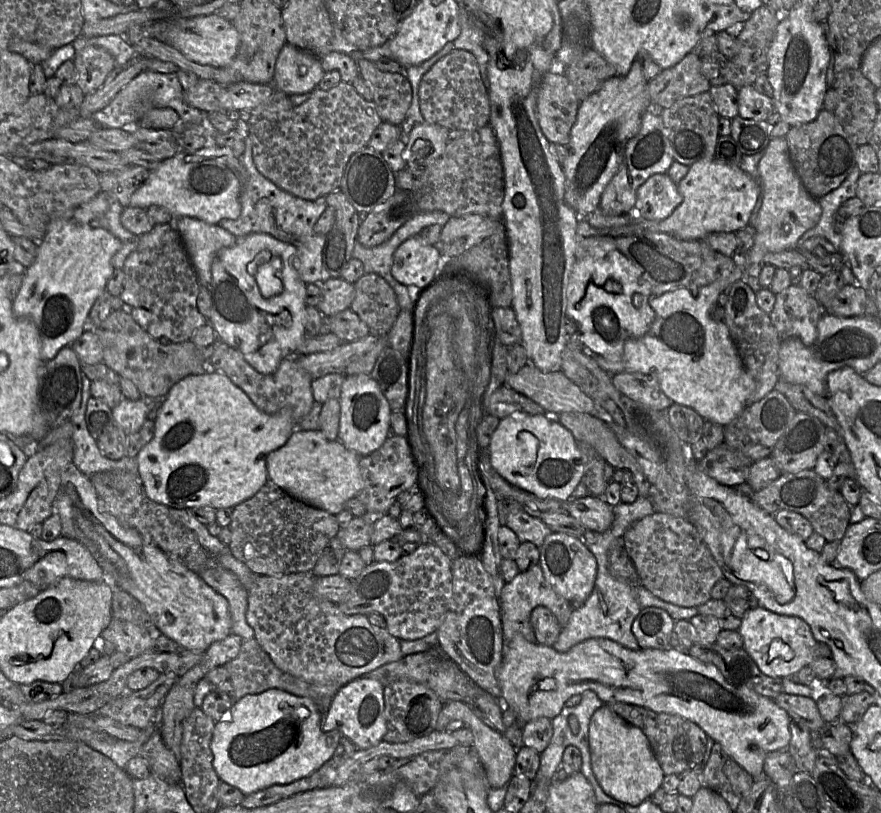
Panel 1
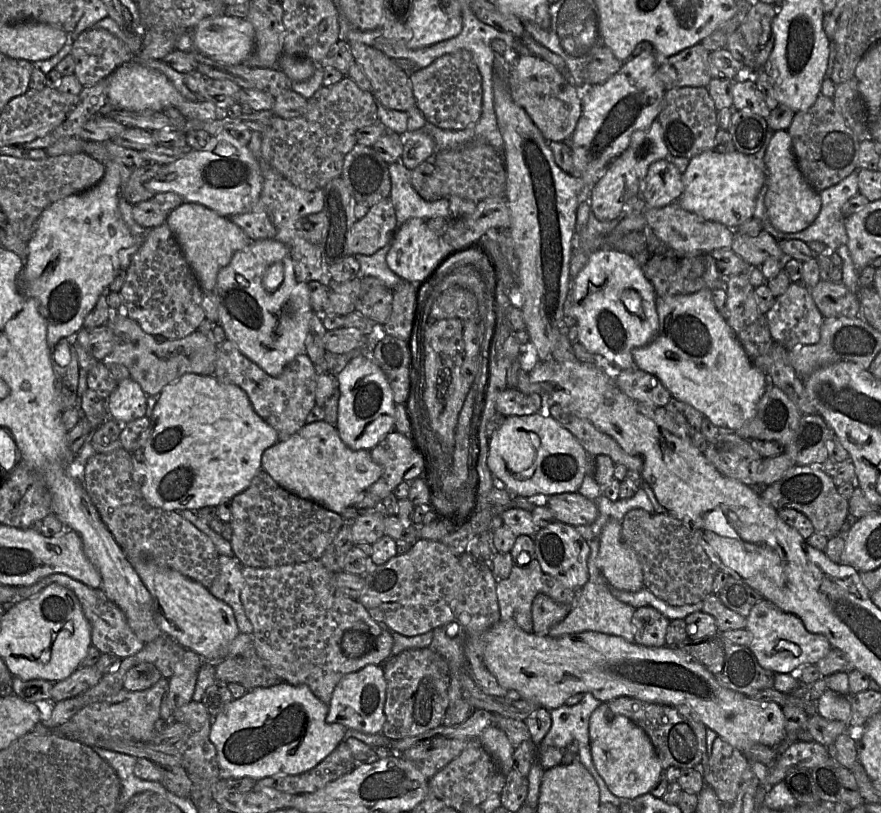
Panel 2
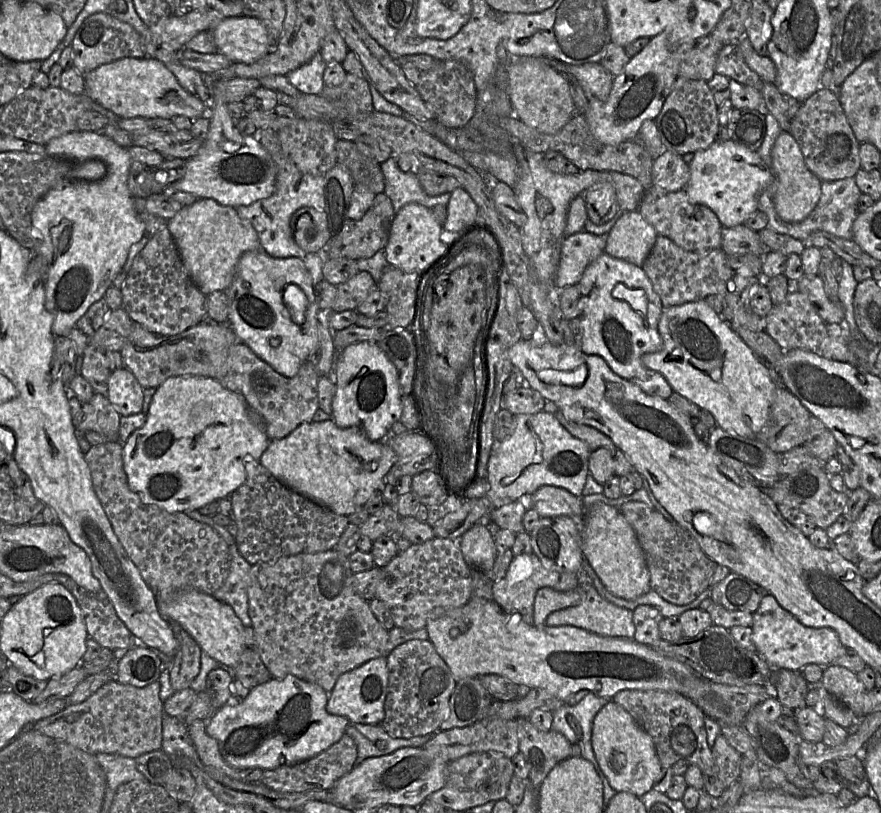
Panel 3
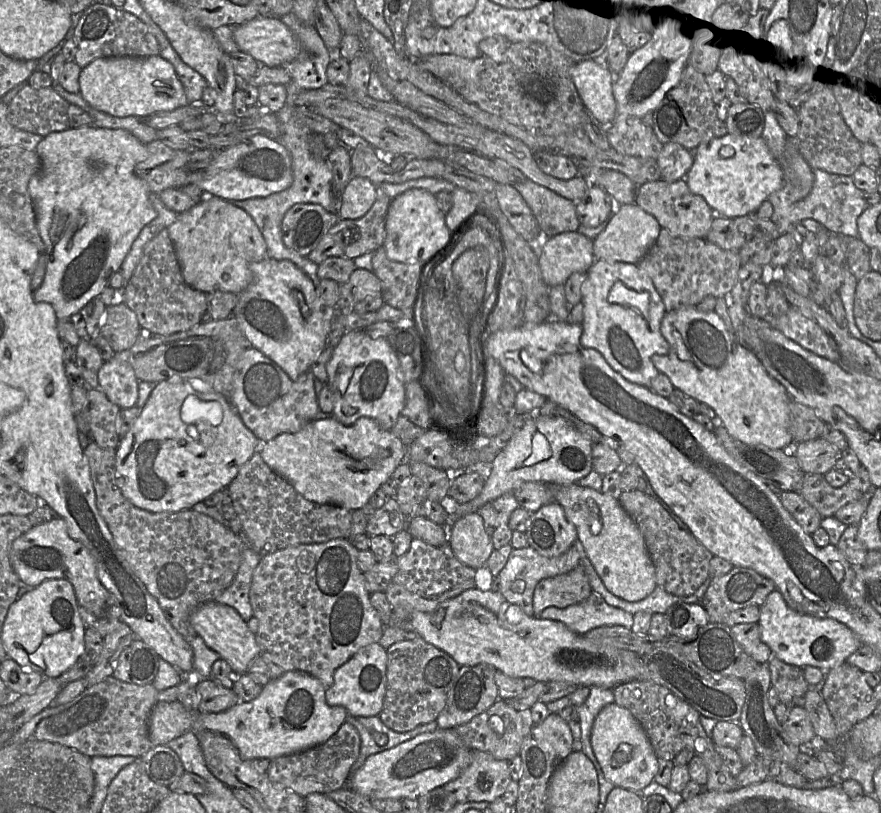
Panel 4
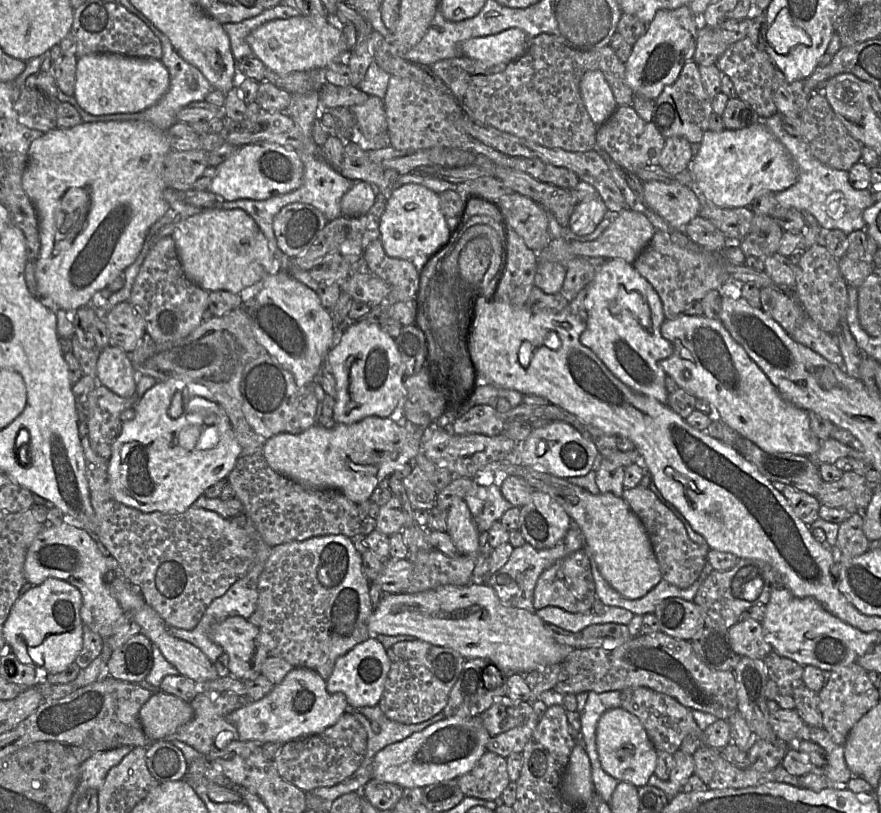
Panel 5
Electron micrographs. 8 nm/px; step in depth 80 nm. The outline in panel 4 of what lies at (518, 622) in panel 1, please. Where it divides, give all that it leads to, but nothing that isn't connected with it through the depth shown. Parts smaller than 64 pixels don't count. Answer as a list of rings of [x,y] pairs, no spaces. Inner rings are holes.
[[[575,544],[557,557],[542,556],[530,545],[522,549],[513,549],[505,567],[493,579],[492,590],[499,592],[508,603],[517,605],[527,616],[533,617],[533,597],[537,584],[543,579],[570,572],[580,564],[580,556],[581,553]]]

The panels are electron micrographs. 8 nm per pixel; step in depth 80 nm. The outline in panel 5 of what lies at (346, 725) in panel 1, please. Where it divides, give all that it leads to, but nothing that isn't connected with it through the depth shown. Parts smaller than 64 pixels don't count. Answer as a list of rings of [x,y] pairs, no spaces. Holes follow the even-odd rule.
[[[370,637],[336,660],[326,681],[326,689],[330,694],[343,693],[349,708],[353,710],[376,706],[384,692],[389,666],[386,650],[376,637]]]

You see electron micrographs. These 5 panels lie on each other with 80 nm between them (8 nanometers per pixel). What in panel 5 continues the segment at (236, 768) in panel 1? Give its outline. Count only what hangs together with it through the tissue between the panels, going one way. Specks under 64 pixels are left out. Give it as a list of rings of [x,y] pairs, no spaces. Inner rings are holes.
[[[293,668],[285,679],[261,700],[253,701],[229,716],[241,741],[285,744],[318,734],[337,723],[348,712],[349,706],[343,693],[330,694],[318,673],[307,668]]]

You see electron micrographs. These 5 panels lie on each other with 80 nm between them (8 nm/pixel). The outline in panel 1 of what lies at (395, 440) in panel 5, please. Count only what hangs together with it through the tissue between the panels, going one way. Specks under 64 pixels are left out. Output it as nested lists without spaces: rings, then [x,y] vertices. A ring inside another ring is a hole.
[[[294,429],[282,447],[268,454],[266,465],[269,479],[282,490],[302,502],[337,515],[344,509],[345,502],[365,487],[360,458],[341,441],[328,440],[320,429]]]

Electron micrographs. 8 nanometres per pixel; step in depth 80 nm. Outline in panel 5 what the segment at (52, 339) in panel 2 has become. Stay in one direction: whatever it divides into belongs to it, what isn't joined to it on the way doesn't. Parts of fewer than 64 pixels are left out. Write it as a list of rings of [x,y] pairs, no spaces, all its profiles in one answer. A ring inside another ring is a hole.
[[[114,120],[107,122],[82,122],[70,128],[55,128],[34,140],[27,152],[27,166],[22,176],[23,189],[30,198],[38,215],[40,251],[36,261],[36,279],[40,297],[36,297],[45,307],[63,309],[75,313],[90,304],[96,292],[106,289],[108,284],[137,258],[150,227],[167,211],[168,204],[163,192],[166,189],[162,179],[165,156],[171,150],[166,132],[143,122],[134,120]]]

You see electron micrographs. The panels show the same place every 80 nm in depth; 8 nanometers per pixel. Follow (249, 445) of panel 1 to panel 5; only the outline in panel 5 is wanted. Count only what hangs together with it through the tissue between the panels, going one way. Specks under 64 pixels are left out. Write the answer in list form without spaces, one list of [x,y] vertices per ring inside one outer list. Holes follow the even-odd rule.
[[[182,380],[157,382],[147,390],[134,405],[134,417],[128,421],[112,445],[108,460],[108,475],[111,491],[120,503],[141,512],[181,513],[205,494],[218,481],[228,478],[241,456],[228,416],[215,401],[204,397],[192,397],[184,415],[172,418],[168,412],[173,395],[183,391],[186,383]]]

